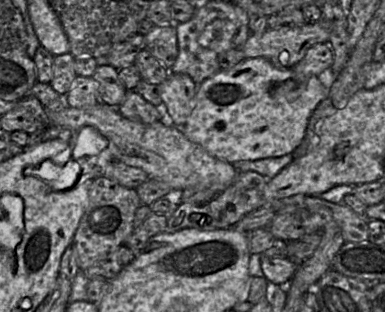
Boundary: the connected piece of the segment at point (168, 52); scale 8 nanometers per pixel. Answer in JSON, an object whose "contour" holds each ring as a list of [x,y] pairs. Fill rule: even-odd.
{"contour":[[[156,26],[145,35],[146,50],[158,59],[169,71],[178,57],[178,39],[176,26]]]}

